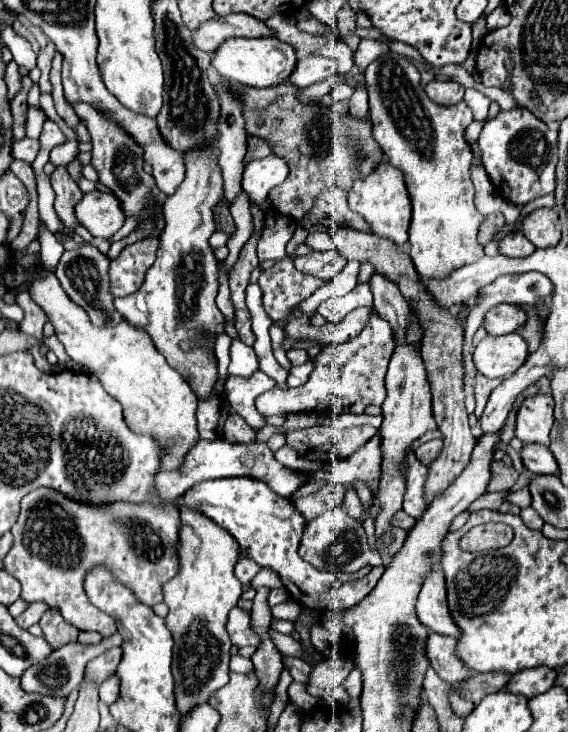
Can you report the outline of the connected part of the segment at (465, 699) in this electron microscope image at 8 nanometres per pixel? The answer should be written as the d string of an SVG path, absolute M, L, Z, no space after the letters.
M488 672L488 674L472 674L466 682L460 682L450 692L452 708L458 716L468 716L484 696L500 692L510 682L508 672Z

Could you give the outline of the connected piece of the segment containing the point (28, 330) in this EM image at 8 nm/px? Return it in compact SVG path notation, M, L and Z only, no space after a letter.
M18 288L14 292L14 296L16 296L16 304L24 310L24 320L20 322L20 332L24 332L24 334L28 334L28 336L32 336L32 338L36 338L36 340L42 342L44 340L42 328L46 324L44 310L40 306L36 306L32 302L32 298L28 296L28 292L22 290L22 288Z

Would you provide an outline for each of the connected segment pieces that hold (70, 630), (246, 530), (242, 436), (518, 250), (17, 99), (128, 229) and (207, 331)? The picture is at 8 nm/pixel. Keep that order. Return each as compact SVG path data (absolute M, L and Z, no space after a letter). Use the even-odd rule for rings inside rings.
M48 608L46 614L42 616L42 620L38 622L40 628L44 630L44 638L48 640L48 644L56 650L68 642L74 642L78 638L78 630L76 626L64 622L64 616L60 614L60 610L52 610Z
M240 476L206 480L192 486L176 500L176 504L198 508L210 520L226 528L238 540L244 554L256 560L256 564L260 564L262 568L274 570L280 576L282 584L288 588L290 596L308 608L352 608L376 586L378 578L384 572L384 566L376 566L356 582L336 582L332 574L310 568L310 564L298 556L300 538L308 524L306 518L296 510L290 498L272 492L266 482L260 482L256 478Z
M228 414L228 420L224 424L224 438L232 442L250 442L254 438L254 430L244 422L238 414Z
M514 234L514 236L506 236L500 242L500 252L506 256L530 256L536 250L536 246L524 236L524 234Z
M24 76L22 78L22 84L24 84L24 88L14 96L14 100L10 102L10 106L12 106L12 112L14 112L14 138L18 140L18 138L24 138L24 134L26 134L26 130L24 130L24 120L26 120L26 108L28 108L28 104L26 104L26 94L28 94L28 90L30 90L30 86L32 86L32 80L28 78L28 76Z
M128 217L125 220L123 227L112 238L108 239L109 243L112 244L112 242L116 242L118 240L121 240L122 238L125 238L132 232L132 230L135 229L136 226L137 222L135 217Z
M210 142L200 150L188 150L184 156L186 178L180 188L164 202L166 228L160 236L160 250L154 266L146 272L146 280L138 292L116 298L116 310L128 320L128 324L144 330L156 350L178 370L192 386L198 400L208 400L216 394L218 360L214 350L202 346L210 336L224 334L224 316L216 308L214 298L218 292L216 258L208 246L208 238L214 234L212 206L222 198L222 168L218 164L220 150ZM182 342L194 342L196 348L182 350Z

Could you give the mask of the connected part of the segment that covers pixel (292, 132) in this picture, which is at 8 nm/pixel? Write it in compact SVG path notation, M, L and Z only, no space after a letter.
M290 82L270 88L236 88L244 100L246 130L266 138L276 154L290 166L290 178L286 178L282 186L272 188L268 198L278 214L294 222L302 222L306 218L322 192L334 186L346 192L352 188L356 178L366 178L372 170L376 170L376 164L384 160L384 152L372 138L370 116L352 118L350 112L342 116L320 102L300 102L300 88Z

